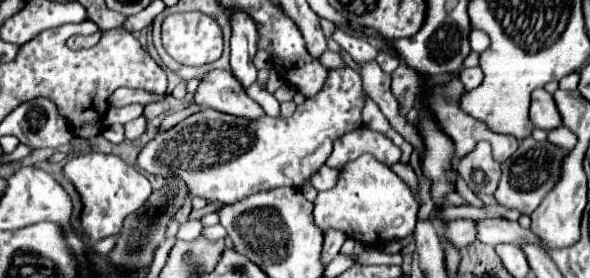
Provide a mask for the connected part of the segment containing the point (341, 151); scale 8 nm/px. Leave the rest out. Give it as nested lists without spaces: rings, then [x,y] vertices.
[[[361,127],[355,129],[355,133],[347,133],[339,137],[339,141],[335,141],[333,153],[327,159],[327,167],[341,169],[345,163],[355,161],[363,153],[371,153],[379,163],[385,163],[387,167],[391,167],[401,157],[401,149],[393,145],[389,137],[367,127]]]

